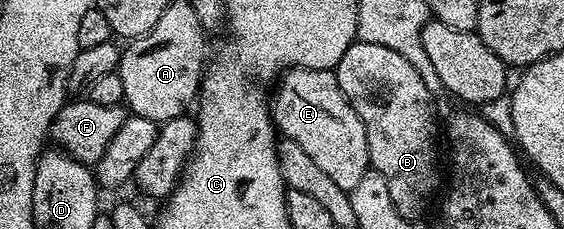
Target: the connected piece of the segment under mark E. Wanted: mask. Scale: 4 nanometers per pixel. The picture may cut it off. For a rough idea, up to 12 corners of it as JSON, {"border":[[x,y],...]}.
{"border":[[334,70],[282,72],[276,128],[350,193],[369,141]]}

